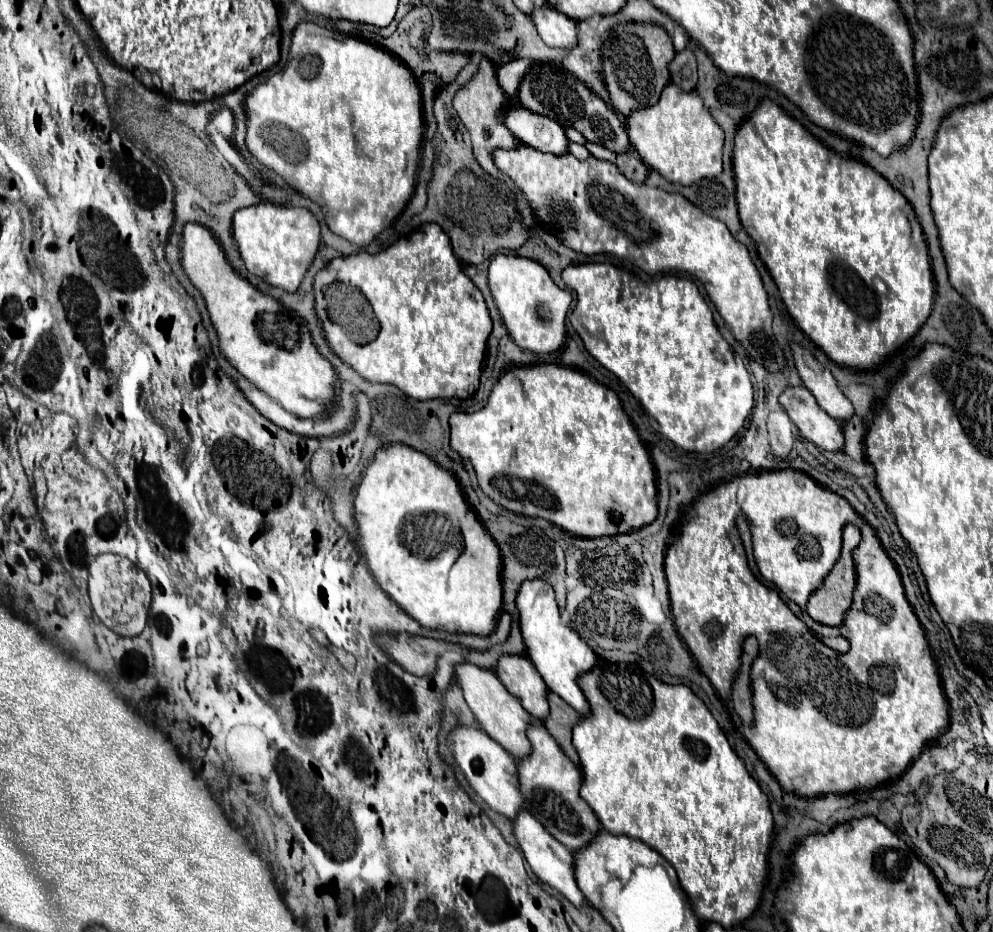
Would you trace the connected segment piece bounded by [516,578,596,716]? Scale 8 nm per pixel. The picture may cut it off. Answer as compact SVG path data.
M542 578L526 580L518 588L516 608L520 612L520 630L522 630L522 638L526 644L526 654L530 658L530 662L538 668L538 674L542 676L546 688L550 692L558 694L576 712L586 716L590 712L588 702L586 702L584 694L580 692L580 688L576 686L576 678L582 672L588 672L596 664L596 654L572 628L568 628L562 622L552 586Z

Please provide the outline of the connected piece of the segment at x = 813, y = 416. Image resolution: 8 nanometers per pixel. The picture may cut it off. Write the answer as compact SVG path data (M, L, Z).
M788 386L780 394L780 406L806 436L806 440L824 450L842 450L844 438L840 422L830 418L804 386Z

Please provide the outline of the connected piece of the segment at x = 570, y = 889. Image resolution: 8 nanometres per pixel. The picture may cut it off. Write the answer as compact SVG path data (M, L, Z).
M518 810L516 818L512 820L512 830L514 830L514 838L516 842L520 844L532 872L548 886L556 888L560 894L564 894L574 906L584 906L586 900L584 900L584 894L580 892L580 888L576 886L576 880L574 880L574 870L572 870L572 852L560 844L556 838L552 838L544 826L526 810Z

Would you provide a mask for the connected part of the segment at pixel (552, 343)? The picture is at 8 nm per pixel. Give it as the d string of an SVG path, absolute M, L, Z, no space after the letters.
M498 254L490 262L488 284L502 322L506 324L512 340L522 350L530 350L536 354L550 354L560 350L560 346L564 344L564 320L572 302L572 294L558 288L542 264L530 258Z

